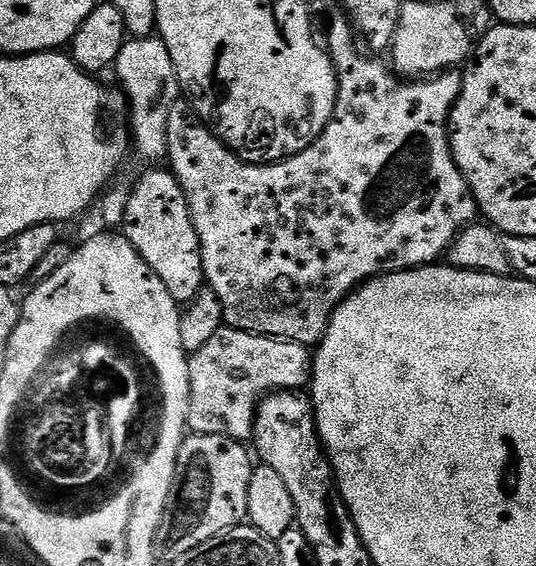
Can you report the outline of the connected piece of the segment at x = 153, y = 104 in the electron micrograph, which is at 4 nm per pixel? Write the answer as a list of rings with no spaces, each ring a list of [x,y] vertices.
[[[155,35],[141,39],[130,38],[123,44],[113,71],[119,75],[129,97],[134,155],[136,153],[141,160],[151,161],[153,165],[164,162],[168,153],[170,110],[180,102],[182,96],[180,79],[168,49],[162,39]]]

